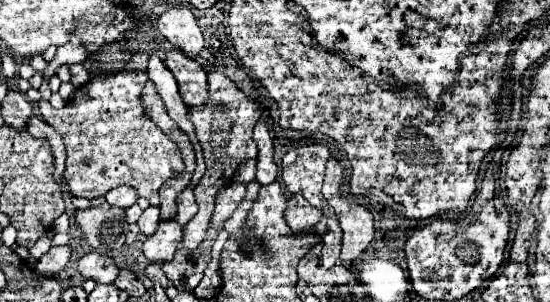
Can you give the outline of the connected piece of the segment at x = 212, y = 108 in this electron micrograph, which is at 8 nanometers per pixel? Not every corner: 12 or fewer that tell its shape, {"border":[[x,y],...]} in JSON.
{"border":[[208,74],[206,104],[188,110],[206,172],[182,246],[206,238],[214,198],[256,158],[262,106],[230,78]]}

